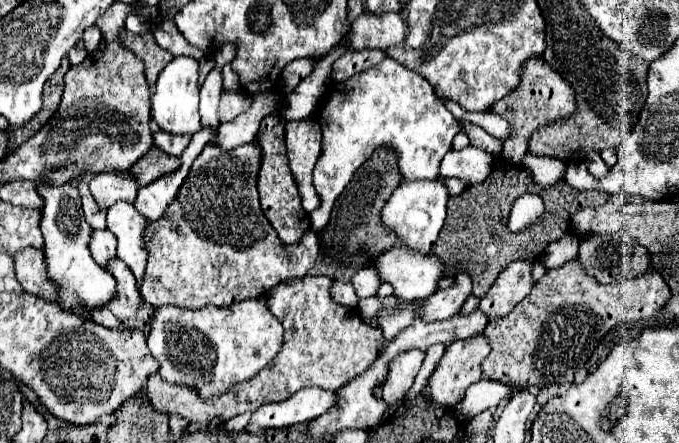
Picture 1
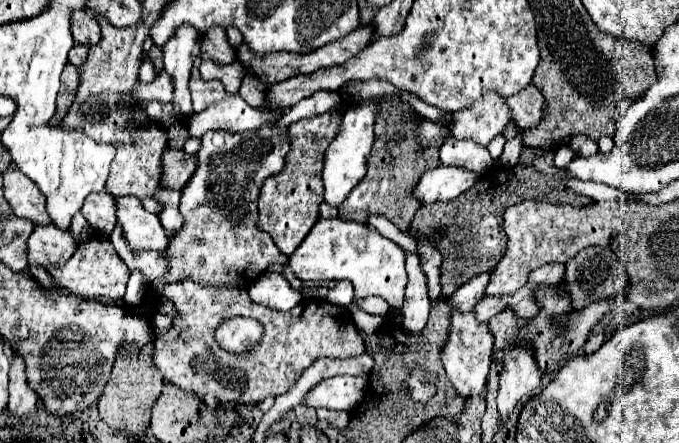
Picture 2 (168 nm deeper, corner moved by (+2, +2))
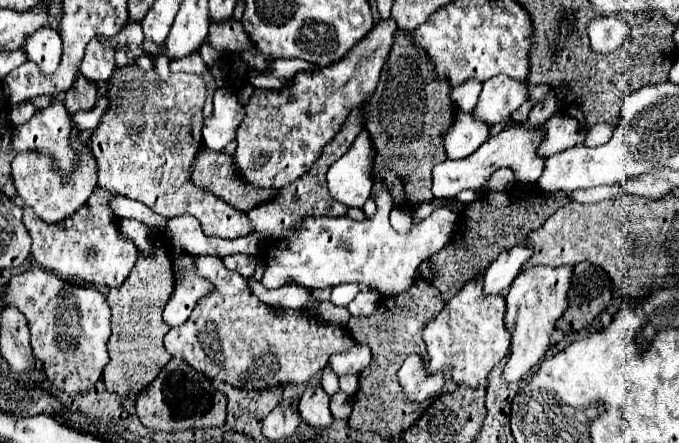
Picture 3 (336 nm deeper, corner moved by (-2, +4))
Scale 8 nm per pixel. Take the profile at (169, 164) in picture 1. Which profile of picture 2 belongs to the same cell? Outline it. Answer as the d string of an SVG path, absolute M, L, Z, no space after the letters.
M167 148L163 154L163 186L181 192L189 178L193 176L193 170L197 166L197 158L183 152Z

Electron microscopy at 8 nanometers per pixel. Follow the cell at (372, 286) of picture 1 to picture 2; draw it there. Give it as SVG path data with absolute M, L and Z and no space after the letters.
M339 280L333 284L333 288L327 294L327 302L333 302L337 306L349 306L353 300L353 284L349 280Z

